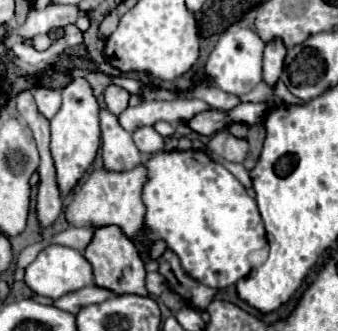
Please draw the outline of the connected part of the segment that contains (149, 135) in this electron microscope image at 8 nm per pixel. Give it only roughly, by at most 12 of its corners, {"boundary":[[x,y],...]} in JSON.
{"boundary":[[141,127],[133,141],[143,155],[157,153],[165,139],[153,127]]}

